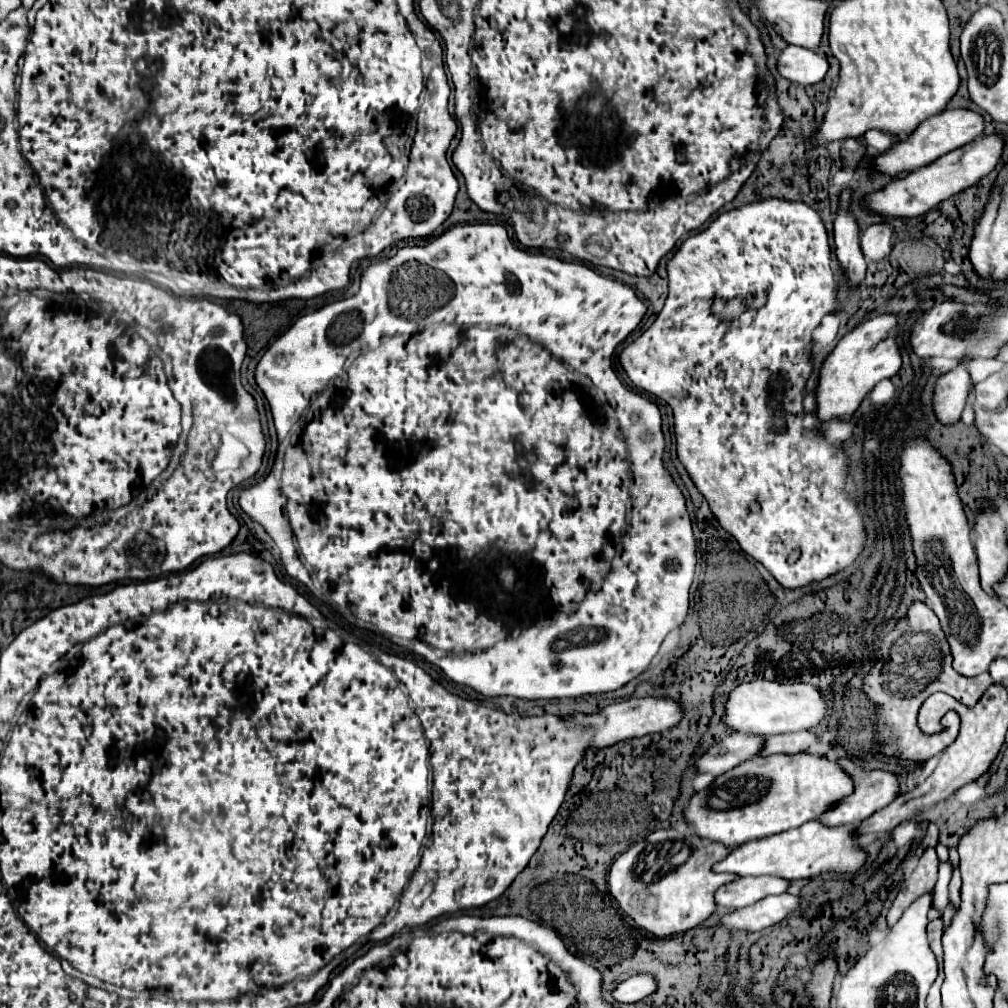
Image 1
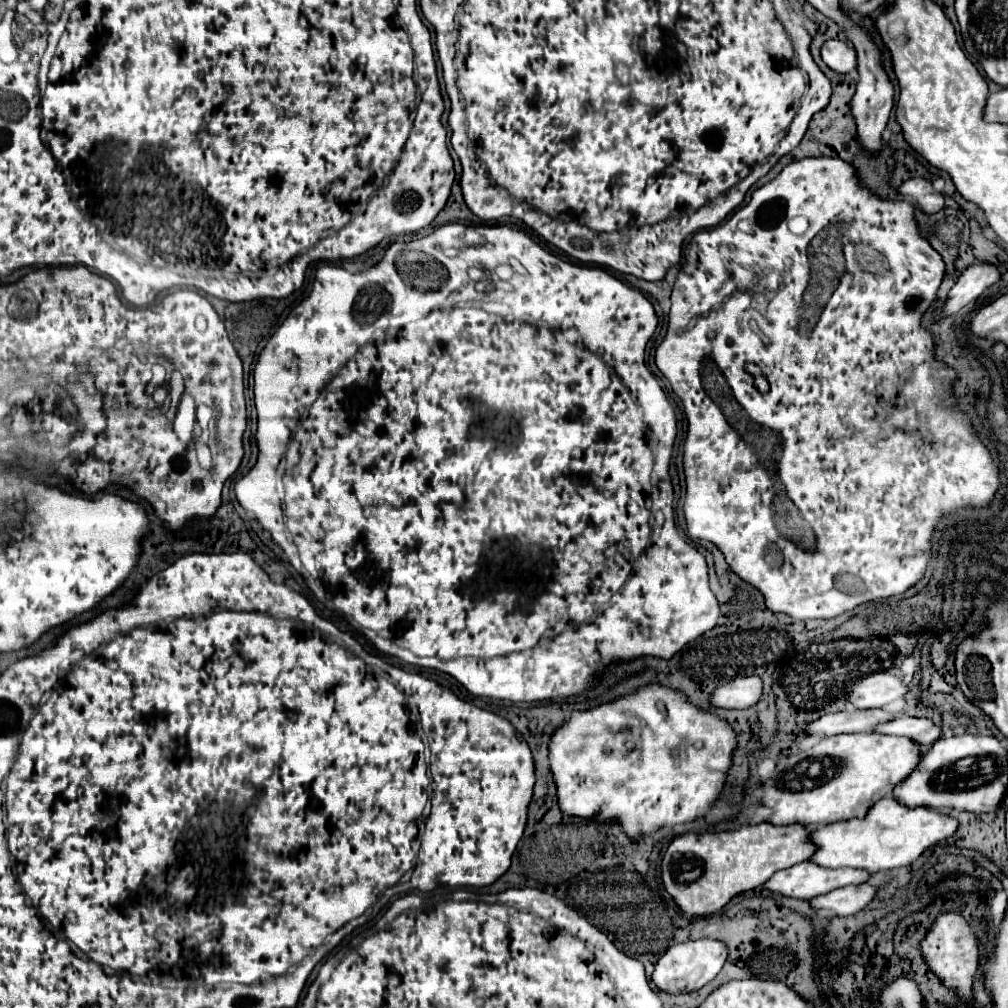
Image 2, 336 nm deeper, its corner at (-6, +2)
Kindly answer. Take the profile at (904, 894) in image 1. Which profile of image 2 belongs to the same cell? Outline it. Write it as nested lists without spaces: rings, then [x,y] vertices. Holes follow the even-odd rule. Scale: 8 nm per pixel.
[[[942,913],[926,933],[922,941],[922,953],[930,971],[934,971],[944,985],[956,989],[964,1001],[972,999],[972,977],[978,969],[978,943],[964,917],[958,913]]]

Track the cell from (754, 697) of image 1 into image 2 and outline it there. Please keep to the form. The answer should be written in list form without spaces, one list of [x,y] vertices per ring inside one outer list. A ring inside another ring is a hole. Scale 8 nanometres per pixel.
[[[876,673],[860,681],[848,695],[848,701],[856,709],[884,707],[896,699],[902,699],[908,691],[908,685],[902,677],[890,673]]]

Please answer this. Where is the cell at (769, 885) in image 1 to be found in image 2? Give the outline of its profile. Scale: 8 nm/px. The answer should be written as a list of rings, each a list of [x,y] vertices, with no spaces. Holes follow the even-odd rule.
[[[812,861],[782,869],[768,883],[766,889],[798,899],[812,899],[844,885],[862,885],[872,877],[866,869],[828,869]]]

